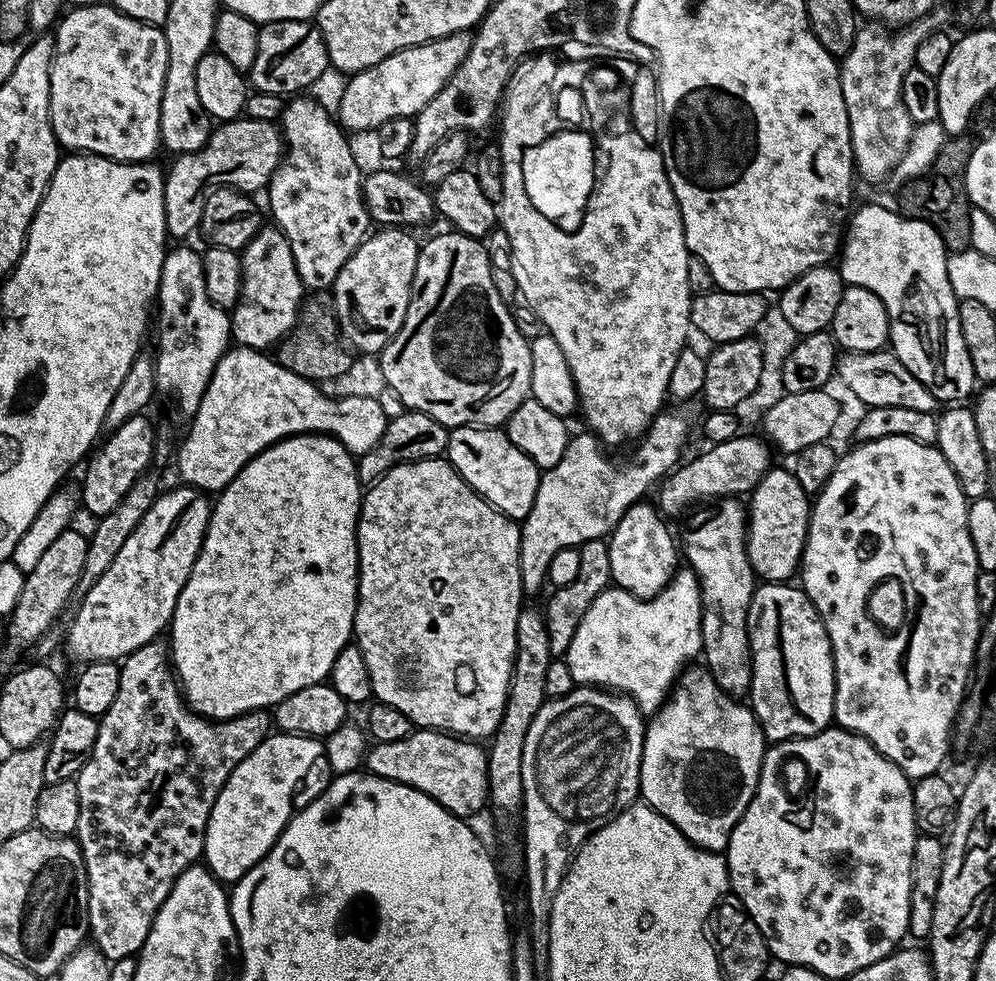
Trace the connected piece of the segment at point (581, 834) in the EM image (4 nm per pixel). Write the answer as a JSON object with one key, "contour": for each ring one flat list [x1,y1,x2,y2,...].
{"contour":[[577,686,570,694,566,694,557,700,547,699,538,710,538,718,530,725,530,731,526,734,526,746,522,750,522,786,524,787,524,806,522,809,522,821,524,820,524,852,522,851,522,873,524,872,524,884,528,887,528,907,526,916,536,916,536,944,544,948,544,916,550,918,552,903,558,894,558,890,564,881,564,873,568,871,573,856,580,851,581,844,587,842,589,836,593,836,602,826,606,826,616,813,628,808,640,796,640,763,642,762,642,746,644,745,645,717,642,715,631,696,617,694,611,690,605,690,595,686]]}

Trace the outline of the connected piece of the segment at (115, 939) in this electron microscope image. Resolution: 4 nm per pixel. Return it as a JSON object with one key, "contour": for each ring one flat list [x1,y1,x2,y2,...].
{"contour":[[163,639,151,640,146,646,134,650,125,656,120,664,120,677,118,678,118,695,106,710,104,716,99,717,98,742,94,742,92,757,82,766,82,770,76,775,75,782,78,786,78,826,74,833,74,839,80,845,82,858,86,866,86,878,88,879,88,936,91,943,100,951,108,961,121,960,127,956,136,956,140,947,146,942,150,934,150,926,162,906,166,902,166,894,174,886,176,879,193,867,204,855,204,835,207,830,207,820,214,807,215,799,230,778,231,772,259,743,263,742,269,733,273,731,274,720,267,711,244,712,229,720,214,720,207,716,199,716,193,712,188,701,184,699,176,678,170,659,170,648]]}

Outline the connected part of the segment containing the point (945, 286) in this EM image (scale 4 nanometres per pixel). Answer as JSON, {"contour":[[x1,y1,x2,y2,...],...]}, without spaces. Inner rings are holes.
{"contour":[[878,204,859,206,851,213,845,229,842,247,838,253,838,271,845,285,862,286,878,298,888,311,888,338,891,351,934,394,937,402,964,402,973,395,978,381,974,366,970,366,970,354,966,354,966,342,962,342,962,326,958,322,958,306,954,290,947,274,949,251,945,248,940,232,931,223,916,216,902,216]]}

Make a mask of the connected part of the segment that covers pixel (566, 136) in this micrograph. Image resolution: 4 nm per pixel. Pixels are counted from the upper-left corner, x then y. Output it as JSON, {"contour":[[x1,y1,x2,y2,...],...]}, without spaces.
{"contour":[[546,130,536,142,528,146,528,156,524,164,524,186,532,202,540,210,544,210,548,217,554,214,568,214,575,210,583,211,589,200,590,190,594,179,593,154,590,153,590,144,578,132,562,130,558,136,550,136]]}

